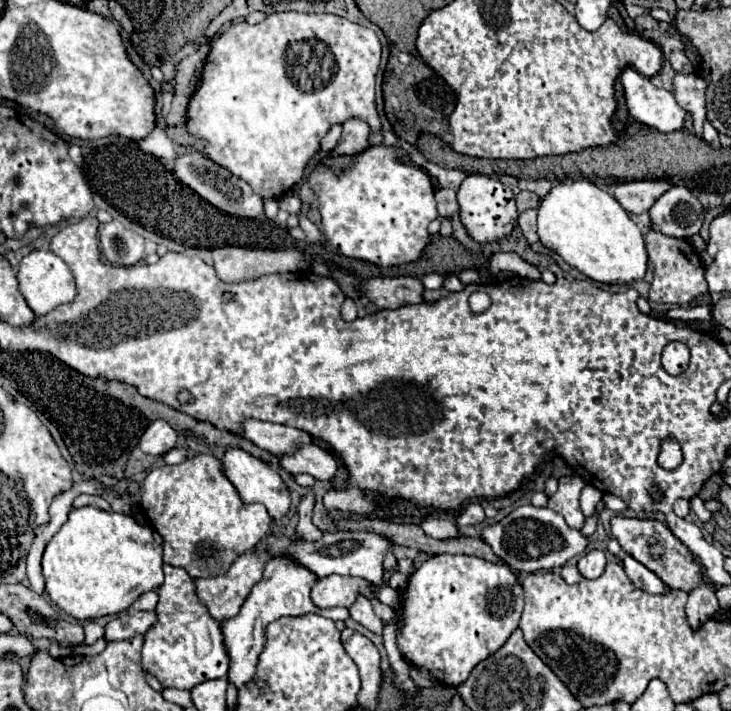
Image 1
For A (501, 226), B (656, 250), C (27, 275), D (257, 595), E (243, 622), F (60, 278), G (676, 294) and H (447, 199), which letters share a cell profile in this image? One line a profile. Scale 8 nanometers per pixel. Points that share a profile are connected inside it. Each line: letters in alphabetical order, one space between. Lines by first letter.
A
B G
C F
D E
H

